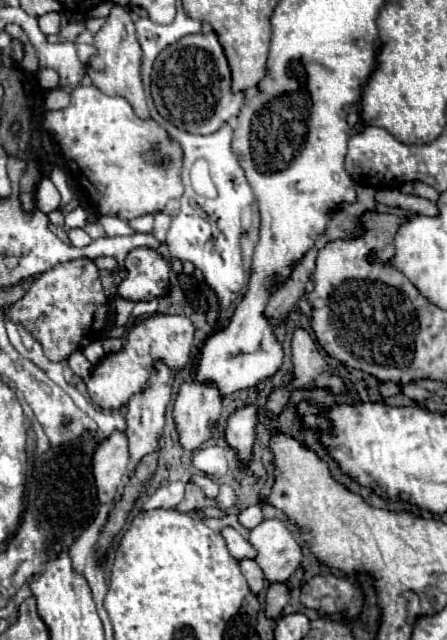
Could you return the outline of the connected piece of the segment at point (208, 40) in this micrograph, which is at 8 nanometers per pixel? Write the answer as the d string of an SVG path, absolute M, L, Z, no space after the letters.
M213 30L189 34L167 46L153 64L151 94L159 114L191 134L213 134L229 118L235 118L245 102L243 92L231 90L231 70Z

